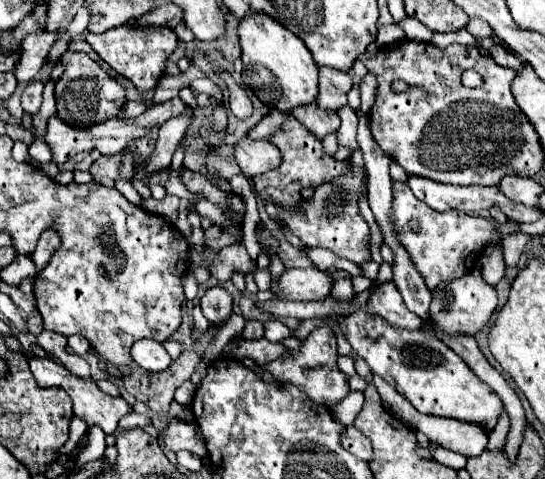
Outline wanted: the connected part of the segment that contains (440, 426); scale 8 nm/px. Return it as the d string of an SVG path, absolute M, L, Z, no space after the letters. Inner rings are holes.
M371 375L373 377L373 383L381 395L381 401L383 405L393 413L397 415L403 423L407 423L411 429L417 429L417 431L423 431L429 439L433 439L435 443L439 441L445 449L451 449L455 453L461 453L465 457L475 457L479 455L485 447L487 447L487 441L489 441L489 433L487 433L487 427L485 423L469 423L469 421L457 421L457 419L447 419L447 417L435 417L435 415L423 415L419 413L407 399L403 399L389 383L385 383L379 375Z

